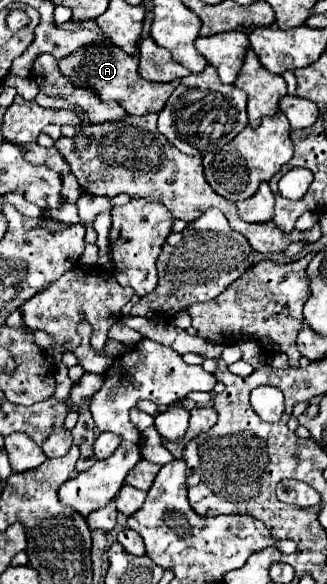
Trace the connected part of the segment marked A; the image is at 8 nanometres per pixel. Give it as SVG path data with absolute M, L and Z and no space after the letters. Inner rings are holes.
M116 46L78 48L70 56L58 60L58 66L60 66L62 74L66 74L66 78L70 78L76 86L96 90L102 100L116 100L120 106L124 106L124 110L128 114L134 114L134 116L160 112L164 108L166 100L170 98L170 94L180 84L180 80L174 80L168 84L156 84L156 82L144 80L138 72L138 58L128 58Z

